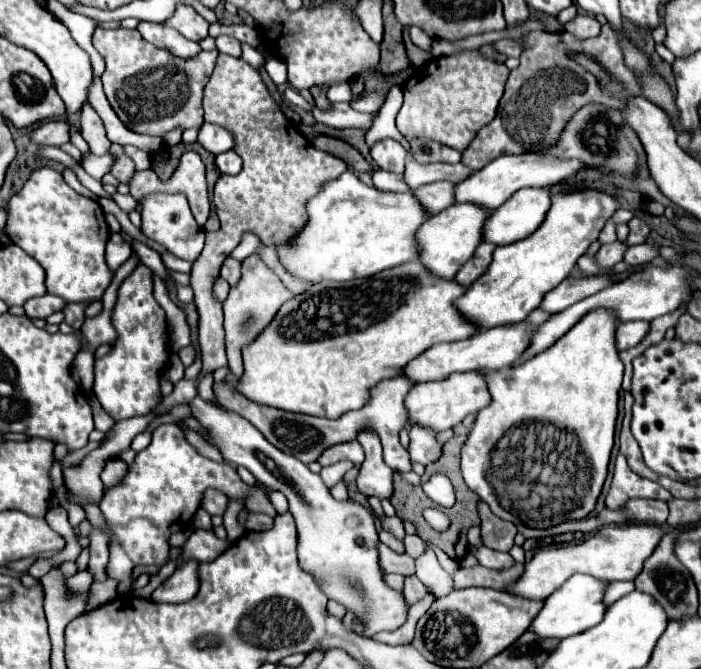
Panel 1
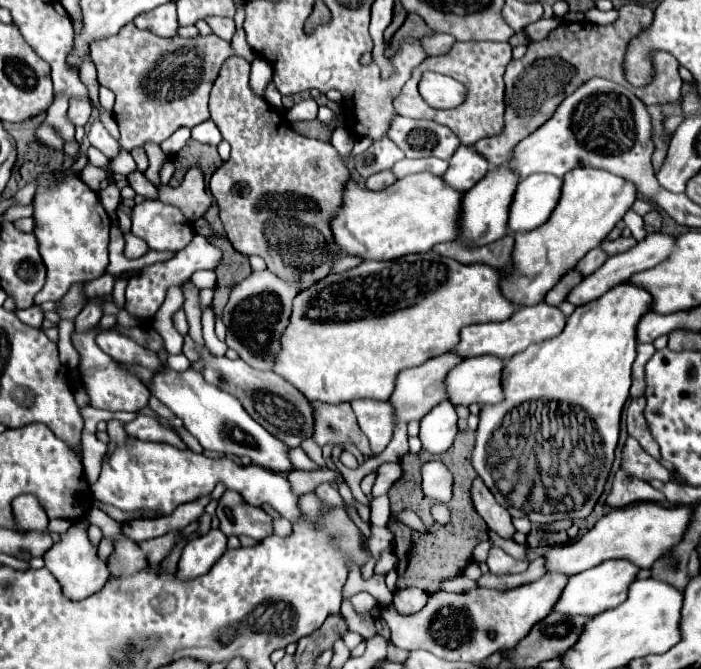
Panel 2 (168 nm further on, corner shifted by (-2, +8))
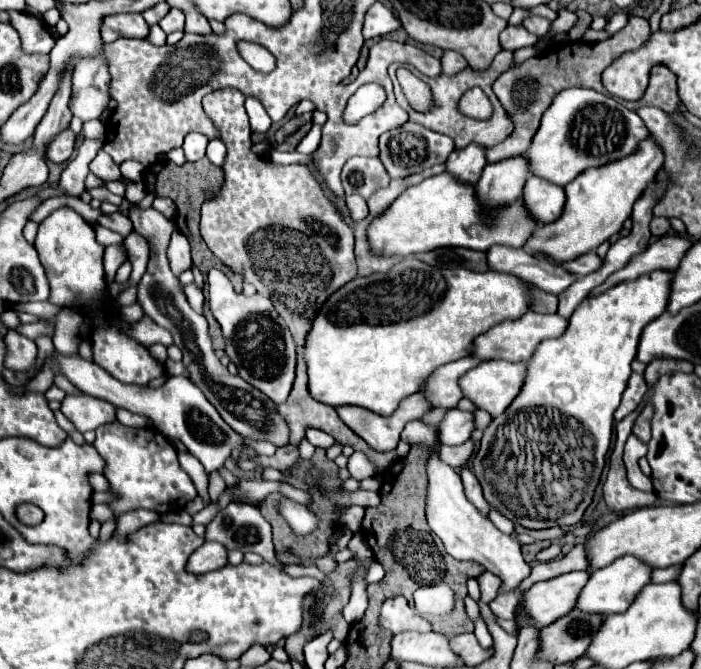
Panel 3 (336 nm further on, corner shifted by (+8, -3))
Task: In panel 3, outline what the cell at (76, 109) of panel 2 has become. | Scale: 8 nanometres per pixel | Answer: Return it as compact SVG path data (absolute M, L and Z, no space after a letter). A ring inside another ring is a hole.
M104 52L82 58L72 76L72 100L70 110L74 116L86 120L100 118L104 108L108 106L110 98L110 72L106 64Z

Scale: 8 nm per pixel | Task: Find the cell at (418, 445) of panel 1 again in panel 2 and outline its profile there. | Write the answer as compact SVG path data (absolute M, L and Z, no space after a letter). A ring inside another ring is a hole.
M448 401L438 403L422 421L420 421L420 441L422 449L440 455L452 447L454 435L456 435L456 409L454 405L448 405Z

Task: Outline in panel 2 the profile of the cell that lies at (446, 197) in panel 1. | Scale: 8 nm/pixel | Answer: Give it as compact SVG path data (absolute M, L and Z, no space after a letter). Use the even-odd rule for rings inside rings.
M460 145L460 149L452 155L450 167L442 175L442 179L456 191L464 193L472 189L472 185L476 185L488 171L490 171L490 165L484 157L474 153L472 147Z

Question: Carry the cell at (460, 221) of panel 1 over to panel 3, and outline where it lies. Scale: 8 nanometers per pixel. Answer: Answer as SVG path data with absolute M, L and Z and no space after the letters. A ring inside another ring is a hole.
M512 156L484 168L478 186L478 198L486 208L494 208L494 204L510 204L522 196L522 188L526 178L530 176L528 160L520 156Z

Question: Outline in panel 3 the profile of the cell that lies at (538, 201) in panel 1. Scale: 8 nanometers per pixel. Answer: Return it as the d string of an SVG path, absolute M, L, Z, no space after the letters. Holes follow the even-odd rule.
M530 176L526 180L522 198L526 200L526 208L530 208L530 212L534 212L538 220L542 220L542 224L554 222L562 214L566 202L566 194L562 186L552 184L538 176Z

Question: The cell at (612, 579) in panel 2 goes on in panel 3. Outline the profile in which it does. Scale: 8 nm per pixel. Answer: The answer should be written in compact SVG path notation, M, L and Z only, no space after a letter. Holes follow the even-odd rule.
M622 556L622 560L612 562L606 568L594 570L588 584L584 586L576 608L582 608L582 612L598 612L598 614L616 614L616 612L626 612L628 606L634 602L638 592L650 584L650 574L652 568L642 562L636 556Z

